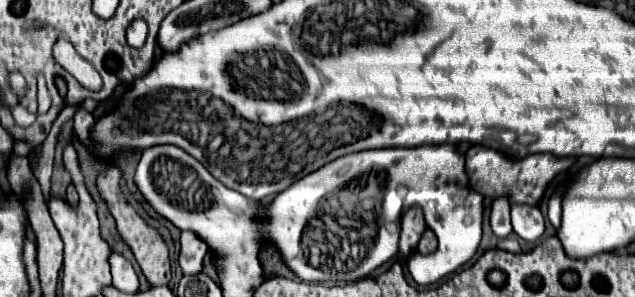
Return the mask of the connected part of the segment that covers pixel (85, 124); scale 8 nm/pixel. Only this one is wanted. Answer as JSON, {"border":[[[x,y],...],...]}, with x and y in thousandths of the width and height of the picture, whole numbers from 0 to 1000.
{"border":[[[123,367],[120,387],[117,387],[117,441],[123,455],[123,468],[139,488],[139,434],[142,434],[142,414],[148,407],[145,380],[135,374],[135,367]]]}

